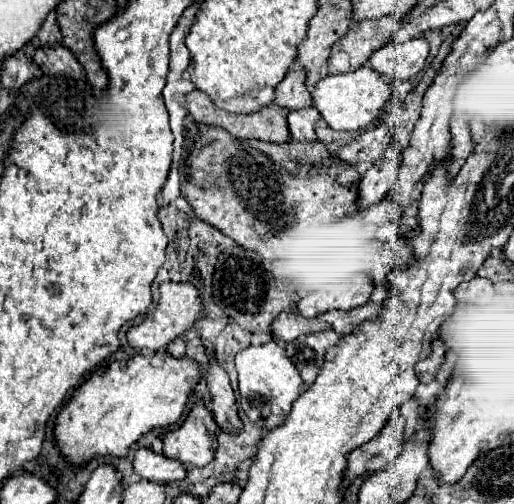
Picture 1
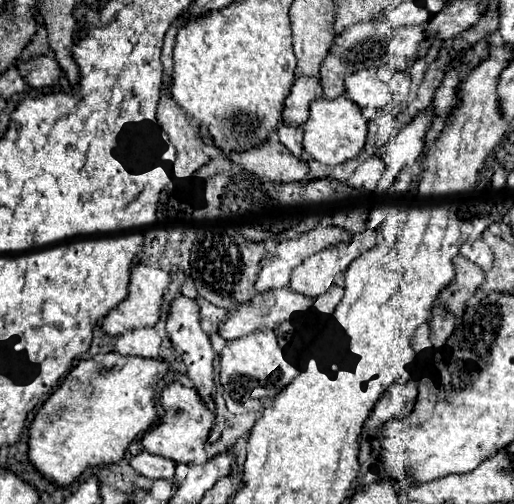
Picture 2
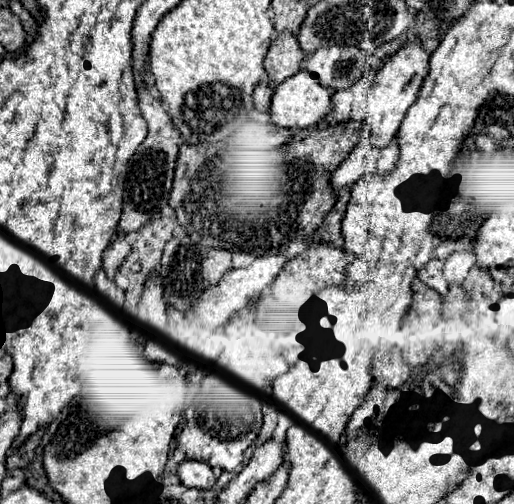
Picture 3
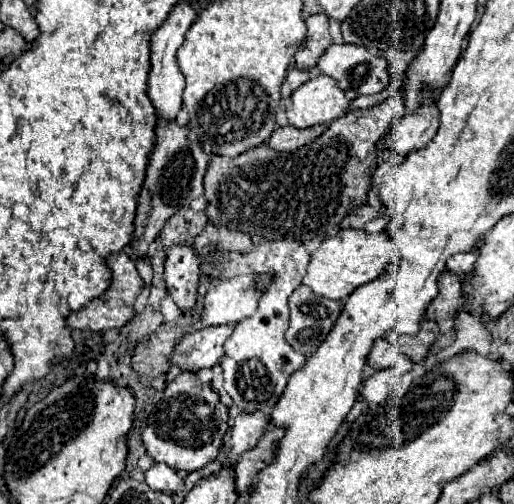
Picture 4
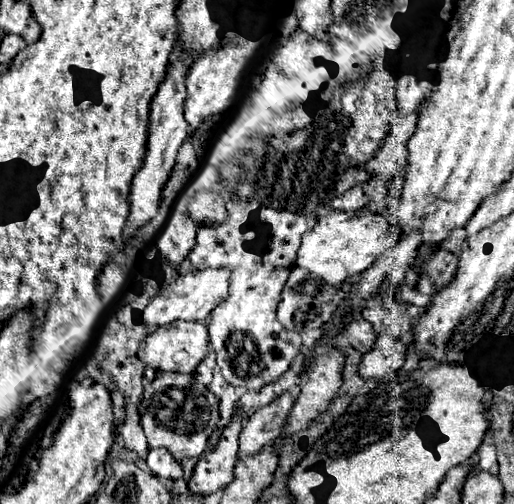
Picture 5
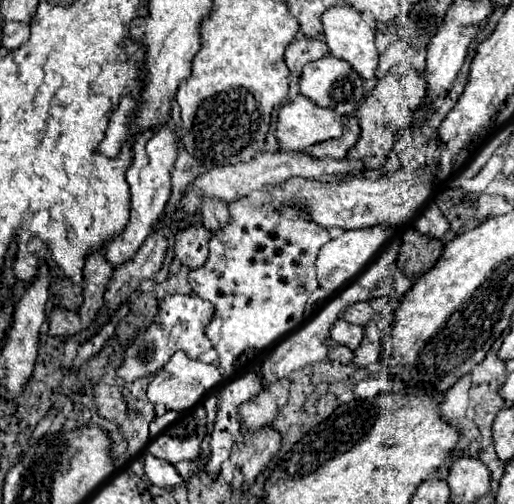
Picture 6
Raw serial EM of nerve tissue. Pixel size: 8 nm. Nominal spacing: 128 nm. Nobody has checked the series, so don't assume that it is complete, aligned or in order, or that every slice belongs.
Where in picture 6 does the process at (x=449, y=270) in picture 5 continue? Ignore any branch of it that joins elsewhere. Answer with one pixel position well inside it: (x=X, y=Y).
(x=417, y=254)

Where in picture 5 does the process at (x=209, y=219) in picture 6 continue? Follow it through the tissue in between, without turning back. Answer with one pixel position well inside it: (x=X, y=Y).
(x=209, y=209)

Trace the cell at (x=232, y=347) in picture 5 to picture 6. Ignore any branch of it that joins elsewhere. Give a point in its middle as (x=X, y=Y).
(x=259, y=274)

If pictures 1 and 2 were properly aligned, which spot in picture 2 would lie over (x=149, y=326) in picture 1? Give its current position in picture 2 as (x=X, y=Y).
(x=140, y=319)

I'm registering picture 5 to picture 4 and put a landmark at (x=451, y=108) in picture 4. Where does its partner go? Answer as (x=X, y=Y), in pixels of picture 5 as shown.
(x=449, y=96)

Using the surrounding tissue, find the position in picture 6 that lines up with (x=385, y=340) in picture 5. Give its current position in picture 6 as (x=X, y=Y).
(x=380, y=343)

